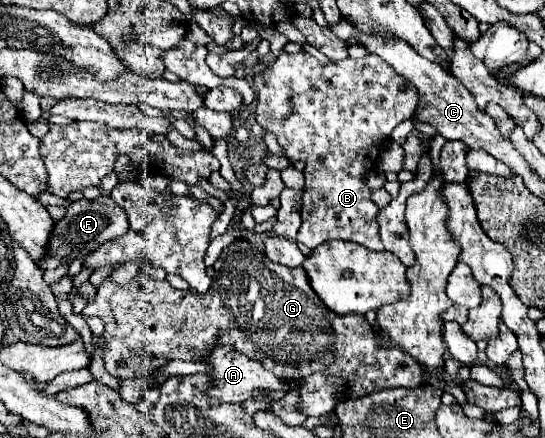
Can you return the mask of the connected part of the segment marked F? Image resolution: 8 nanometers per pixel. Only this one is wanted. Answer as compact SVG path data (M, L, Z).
M99 196L97 200L81 198L77 202L71 202L71 206L67 208L67 214L55 222L49 244L45 248L45 256L37 262L37 266L41 270L55 270L61 264L69 266L75 258L91 254L93 250L97 250L97 246L101 246L107 240L119 238L127 230L129 230L129 222L125 212L117 208L109 196Z

